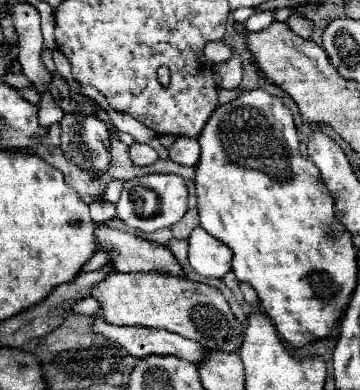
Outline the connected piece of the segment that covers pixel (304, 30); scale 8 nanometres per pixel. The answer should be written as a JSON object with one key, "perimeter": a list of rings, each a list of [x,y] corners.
{"perimeter":[[[291,16],[291,18],[287,20],[287,24],[289,24],[289,28],[291,28],[295,34],[299,34],[301,38],[311,38],[311,36],[313,36],[313,22],[307,20],[307,18]]]}

